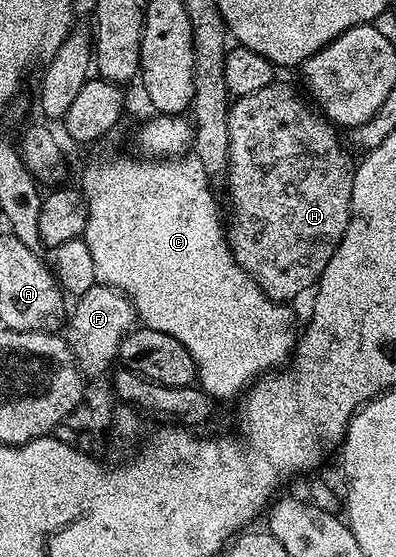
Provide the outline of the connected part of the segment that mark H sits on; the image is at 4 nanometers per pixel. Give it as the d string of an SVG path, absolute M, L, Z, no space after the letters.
M276 80L268 84L266 88L260 88L258 92L235 97L230 103L230 109L226 112L228 136L230 137L230 160L224 171L224 179L226 178L226 186L230 189L230 202L234 205L234 219L230 224L228 222L224 237L230 245L230 251L234 254L238 267L248 272L248 276L270 299L283 304L289 303L291 301L289 298L304 293L306 289L309 291L321 278L328 260L332 260L350 223L350 201L356 169L355 163L353 161L350 163L349 156L342 151L342 142L338 139L339 131L334 123L319 113L301 93L299 94L292 87L285 86L282 80Z

